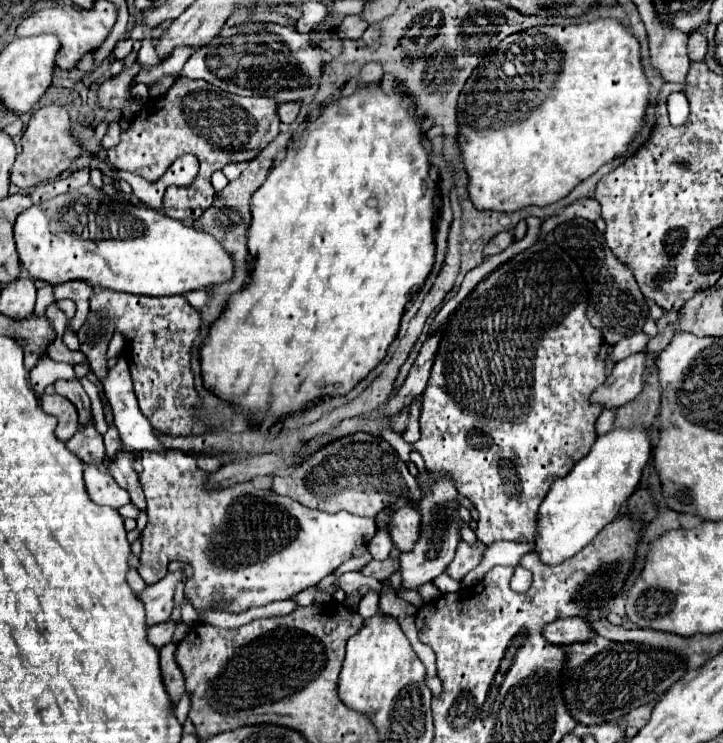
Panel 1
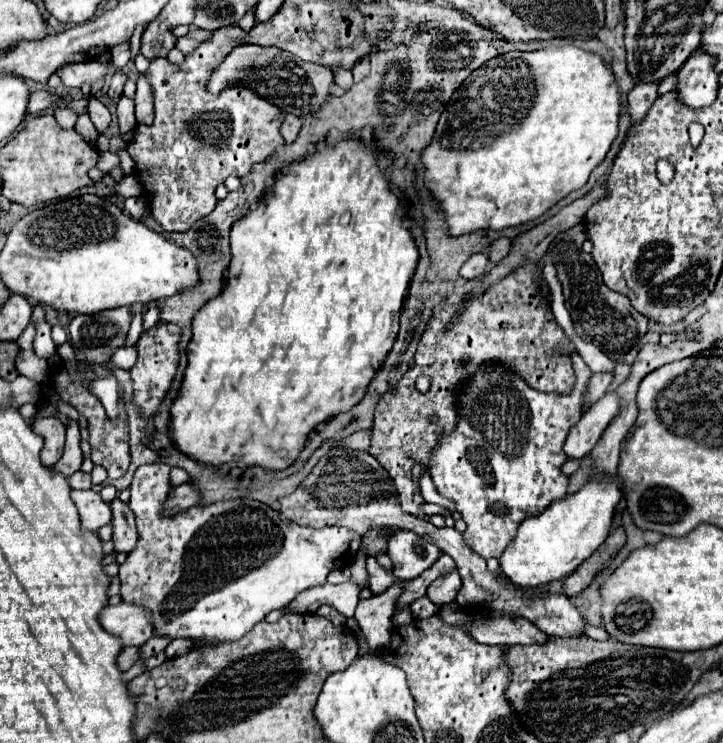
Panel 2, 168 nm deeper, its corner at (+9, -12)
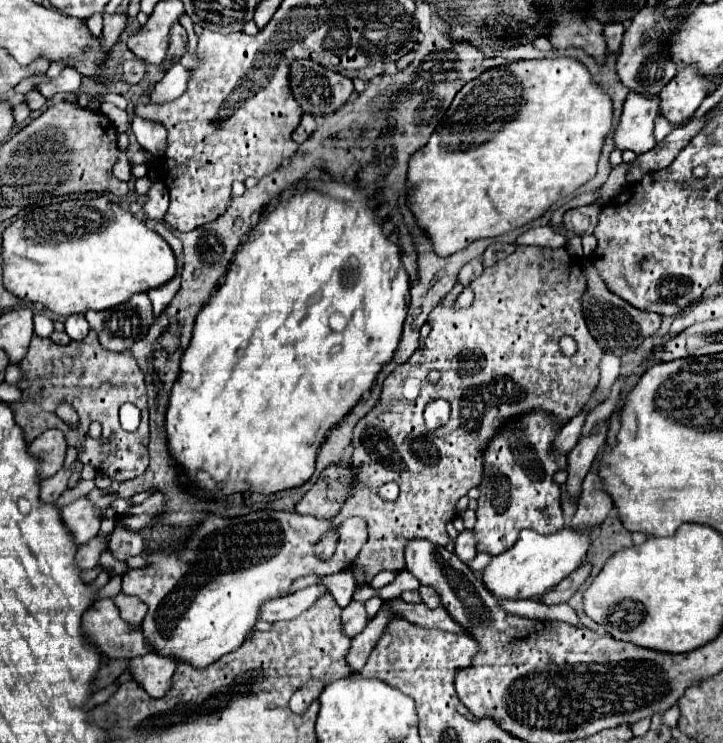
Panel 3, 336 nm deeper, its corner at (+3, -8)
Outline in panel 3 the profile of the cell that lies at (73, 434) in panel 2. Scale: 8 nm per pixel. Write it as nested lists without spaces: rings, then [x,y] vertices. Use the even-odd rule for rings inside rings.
[[[59,470],[55,476],[47,478],[47,480],[41,480],[39,482],[39,498],[41,502],[45,504],[53,504],[61,492],[67,488],[67,482],[69,482],[69,476],[71,476],[71,470]]]

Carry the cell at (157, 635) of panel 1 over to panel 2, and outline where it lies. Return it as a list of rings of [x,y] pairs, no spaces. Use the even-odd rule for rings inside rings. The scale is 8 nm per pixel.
[[[127,646],[127,648],[123,648],[121,654],[119,654],[119,658],[117,658],[117,666],[119,666],[121,670],[129,670],[129,668],[137,662],[139,652],[141,652],[141,650],[139,650],[137,646]]]

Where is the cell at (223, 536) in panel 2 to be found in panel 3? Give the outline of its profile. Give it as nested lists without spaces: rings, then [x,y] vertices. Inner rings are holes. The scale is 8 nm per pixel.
[[[259,510],[241,518],[219,518],[209,516],[197,532],[187,538],[187,542],[173,542],[173,530],[167,526],[155,526],[151,530],[153,542],[163,548],[171,548],[175,554],[165,554],[159,550],[151,550],[145,558],[151,560],[151,566],[141,570],[129,570],[123,576],[123,592],[129,596],[139,596],[147,604],[147,616],[141,624],[145,640],[153,646],[153,652],[161,656],[173,656],[175,662],[187,662],[193,668],[205,668],[219,660],[223,654],[233,652],[243,640],[247,630],[251,630],[257,622],[257,612],[267,598],[277,598],[287,594],[289,586],[307,574],[333,574],[351,566],[357,558],[361,546],[367,542],[367,522],[363,518],[349,518],[337,530],[339,542],[337,552],[329,558],[329,562],[319,560],[313,554],[317,540],[329,532],[329,520],[317,520],[313,516],[301,516],[297,512],[275,512],[275,510]]]

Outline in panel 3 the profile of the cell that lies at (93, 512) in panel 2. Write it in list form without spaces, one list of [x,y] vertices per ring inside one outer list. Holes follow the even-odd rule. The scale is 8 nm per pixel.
[[[79,498],[61,510],[61,522],[73,534],[75,544],[85,544],[97,536],[101,516],[97,516],[97,508],[87,498]]]

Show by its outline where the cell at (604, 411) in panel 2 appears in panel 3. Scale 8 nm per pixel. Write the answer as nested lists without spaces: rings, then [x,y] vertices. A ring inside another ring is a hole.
[[[597,432],[597,434],[589,434],[587,438],[581,438],[579,444],[567,454],[567,494],[571,500],[577,500],[581,496],[581,484],[583,478],[587,476],[587,472],[591,470],[599,450],[605,444],[605,434]]]

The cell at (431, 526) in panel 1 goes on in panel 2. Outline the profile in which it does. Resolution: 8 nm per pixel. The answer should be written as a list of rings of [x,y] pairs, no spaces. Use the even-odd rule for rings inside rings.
[[[395,580],[383,594],[377,594],[369,600],[359,600],[355,618],[371,650],[379,650],[391,642],[391,632],[393,632],[391,616],[403,592],[405,592],[403,582]]]

